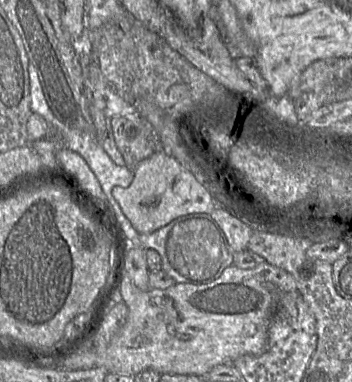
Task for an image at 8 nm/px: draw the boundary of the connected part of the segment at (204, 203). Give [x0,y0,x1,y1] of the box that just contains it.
[111,150,214,233]

